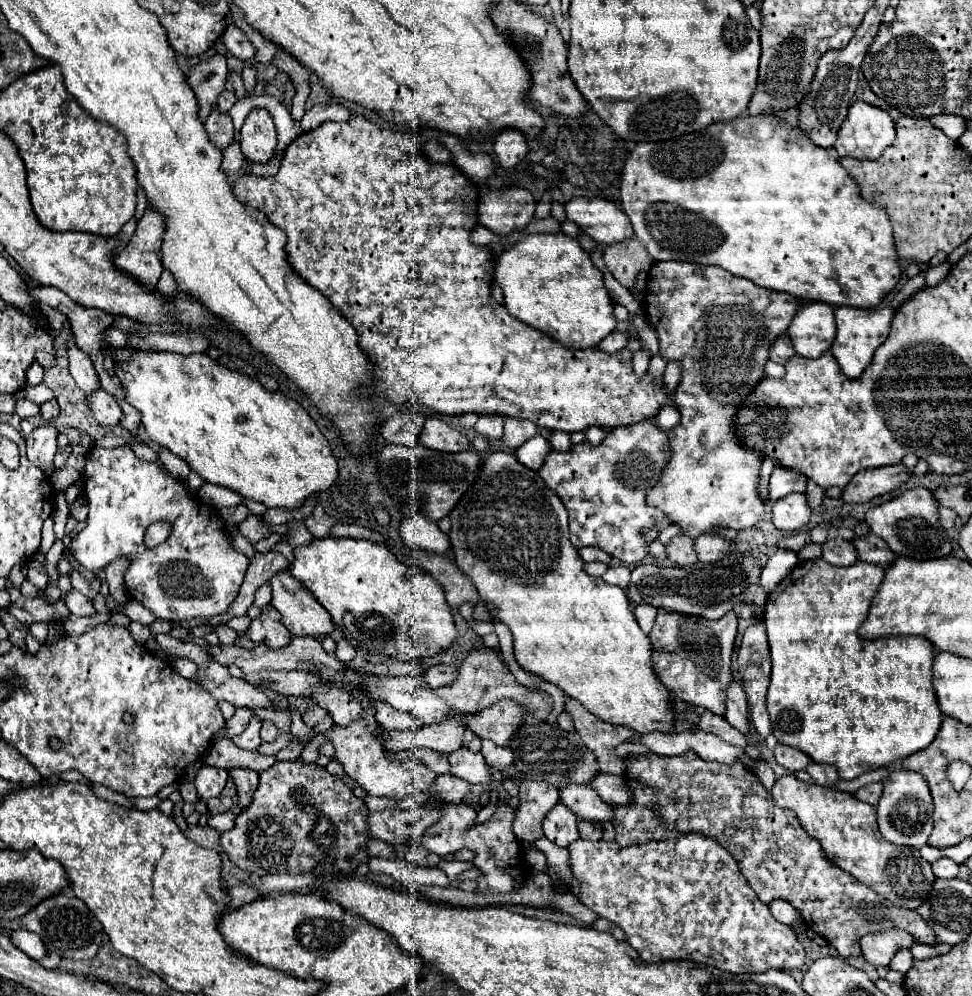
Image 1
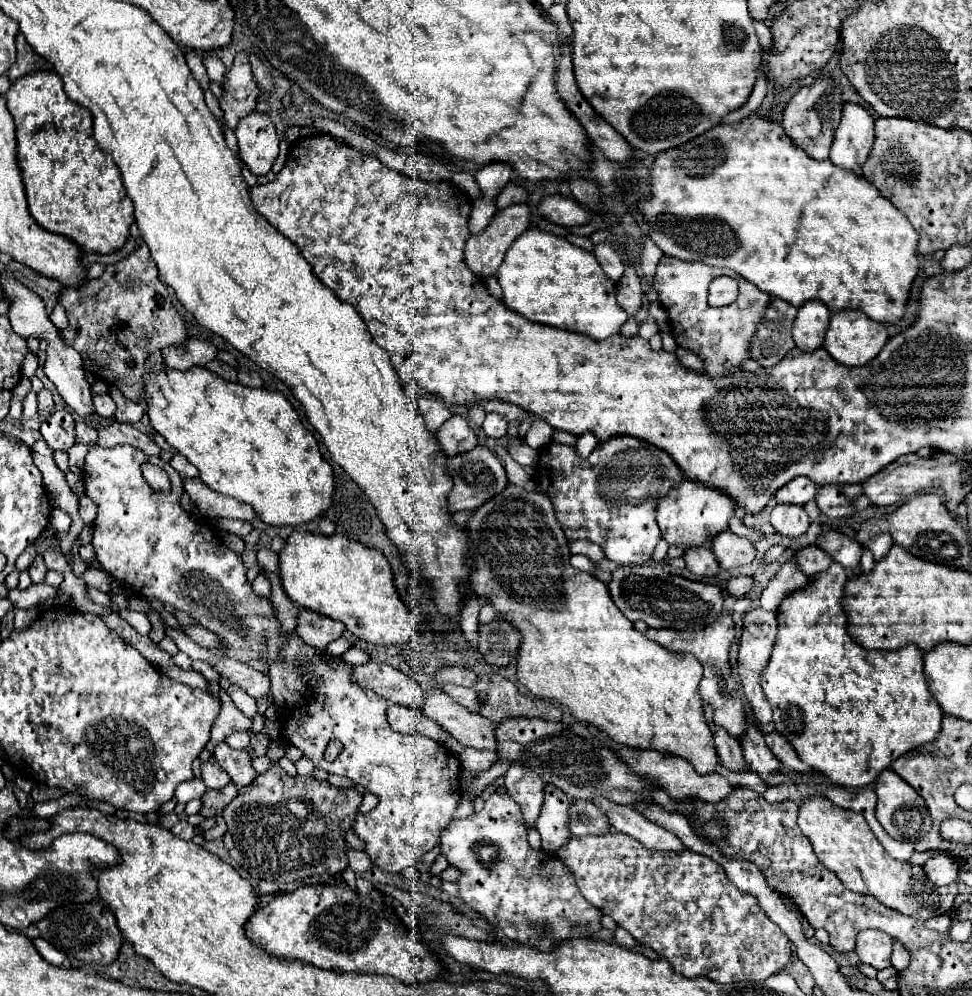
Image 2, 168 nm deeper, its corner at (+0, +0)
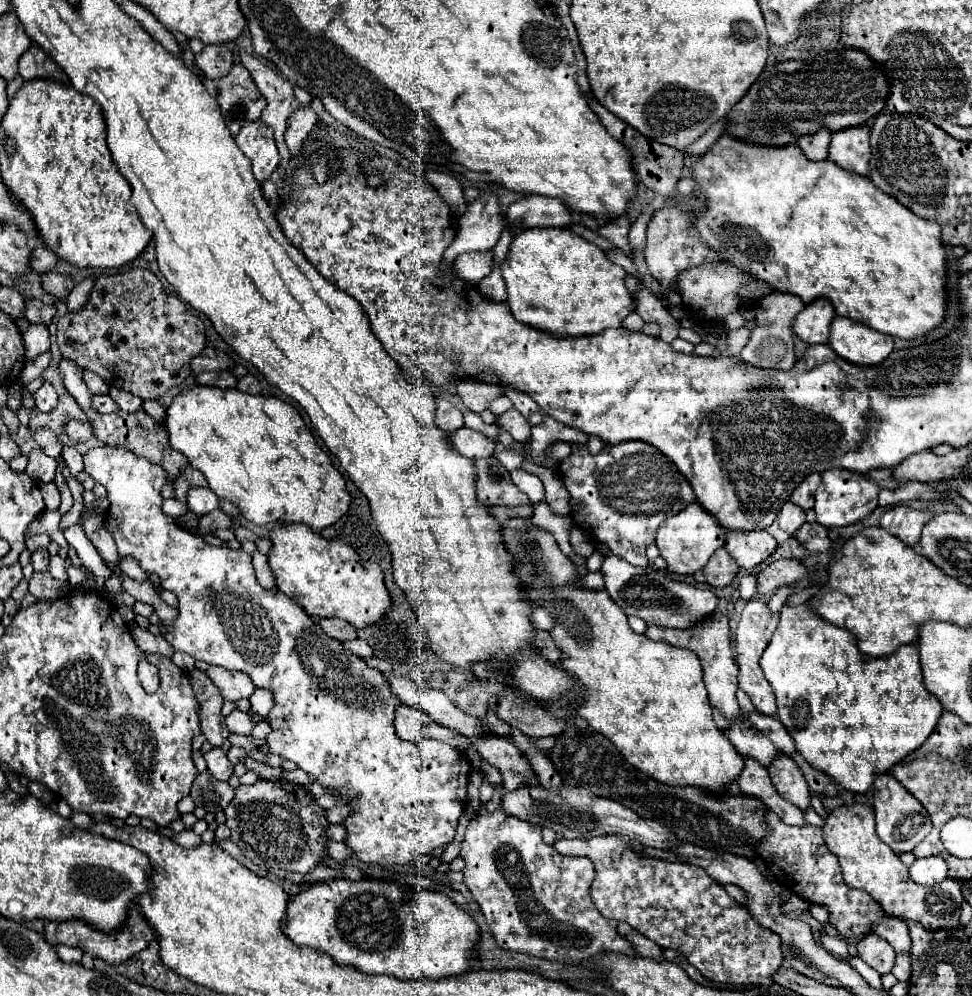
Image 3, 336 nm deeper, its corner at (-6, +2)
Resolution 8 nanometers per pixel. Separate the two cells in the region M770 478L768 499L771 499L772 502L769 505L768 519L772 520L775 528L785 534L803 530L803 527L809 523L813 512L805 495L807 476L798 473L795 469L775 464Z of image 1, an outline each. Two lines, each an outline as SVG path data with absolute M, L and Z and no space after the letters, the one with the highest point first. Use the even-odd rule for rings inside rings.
M775 464L769 479L769 497L772 502L788 496L792 493L806 492L807 476L798 473L795 469L789 469Z
M805 492L792 493L769 505L768 519L775 528L785 534L803 530L809 523L813 508L807 502Z

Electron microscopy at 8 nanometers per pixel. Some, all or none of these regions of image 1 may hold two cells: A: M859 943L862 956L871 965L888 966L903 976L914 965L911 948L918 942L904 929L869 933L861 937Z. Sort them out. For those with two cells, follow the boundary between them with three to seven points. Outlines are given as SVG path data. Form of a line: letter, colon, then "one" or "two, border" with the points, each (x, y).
A: two, border (910, 950), (908, 948), (899, 950), (890, 959), (888, 966)

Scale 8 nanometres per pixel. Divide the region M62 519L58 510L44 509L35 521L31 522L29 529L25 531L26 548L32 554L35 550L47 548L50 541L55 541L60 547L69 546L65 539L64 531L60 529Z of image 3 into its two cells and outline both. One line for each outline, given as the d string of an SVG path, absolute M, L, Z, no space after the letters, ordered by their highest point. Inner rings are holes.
M44 509L35 521L31 522L29 529L25 531L25 538L37 534L46 534L50 536L52 541L55 541L60 547L66 548L69 546L67 539L65 539L64 531L60 529L60 521L62 519L58 510L49 511Z
M37 534L26 539L26 548L29 550L29 553L32 554L35 550L47 548L49 542L52 541L49 535L46 534Z

